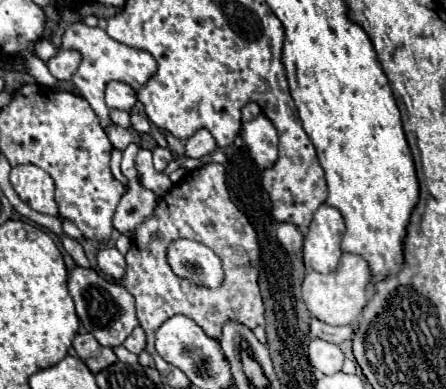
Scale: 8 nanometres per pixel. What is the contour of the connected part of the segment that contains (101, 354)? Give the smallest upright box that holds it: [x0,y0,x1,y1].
[74,333,116,373]

